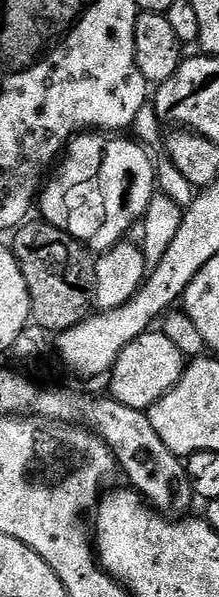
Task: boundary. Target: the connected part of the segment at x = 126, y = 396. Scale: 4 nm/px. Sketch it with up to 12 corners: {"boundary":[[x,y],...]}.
{"boundary":[[164,332],[131,340],[108,393],[148,411],[181,379],[187,359]]}

